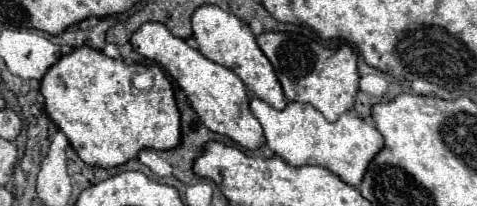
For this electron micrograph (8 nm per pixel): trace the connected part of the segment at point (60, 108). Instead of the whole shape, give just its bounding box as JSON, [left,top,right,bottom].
[40,46,180,168]

